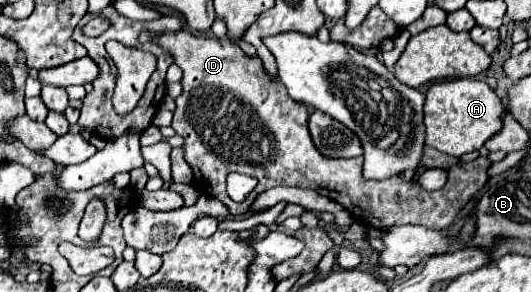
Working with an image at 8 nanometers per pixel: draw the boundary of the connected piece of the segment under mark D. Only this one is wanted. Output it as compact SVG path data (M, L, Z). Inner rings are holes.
M145 31L139 35L139 41L153 41L165 47L165 51L173 55L173 63L181 67L183 93L175 99L177 109L171 127L185 139L185 159L193 167L195 175L193 185L199 193L217 197L233 215L245 213L253 199L269 187L297 185L327 195L353 215L361 215L363 223L377 229L393 225L443 229L453 223L457 211L463 207L463 199L469 199L469 191L479 191L487 183L485 171L491 165L487 157L477 157L471 163L459 163L457 159L451 159L431 147L425 147L423 151L423 165L449 169L449 179L443 189L427 193L417 185L417 181L407 183L403 177L367 181L361 175L361 157L329 159L315 149L307 131L307 107L289 99L281 81L273 81L265 75L261 59L247 57L227 39L203 37L189 31ZM231 171L259 181L241 203L235 203L225 189L227 175Z

